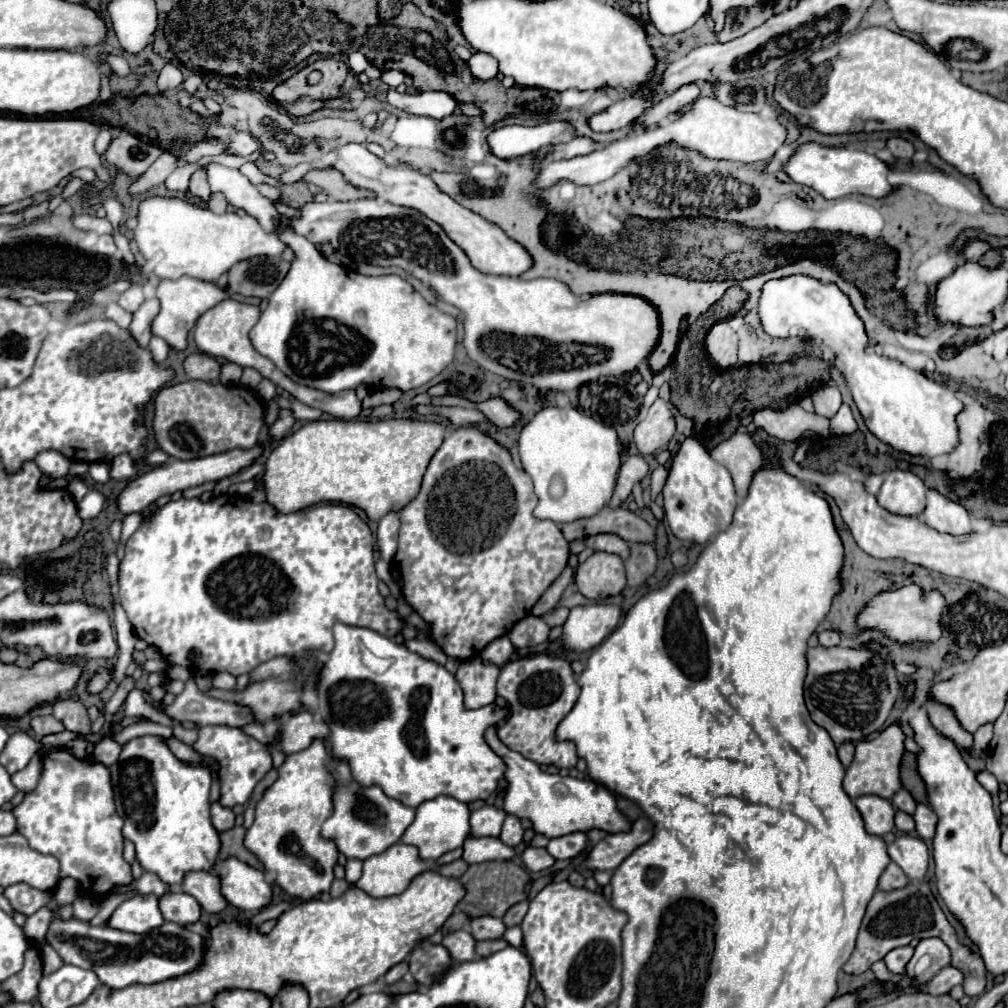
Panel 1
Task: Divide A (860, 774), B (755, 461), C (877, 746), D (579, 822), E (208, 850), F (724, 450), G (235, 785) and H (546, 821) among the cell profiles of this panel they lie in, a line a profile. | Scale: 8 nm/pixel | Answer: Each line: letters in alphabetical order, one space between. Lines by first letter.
A C
B F
D H
E
G

